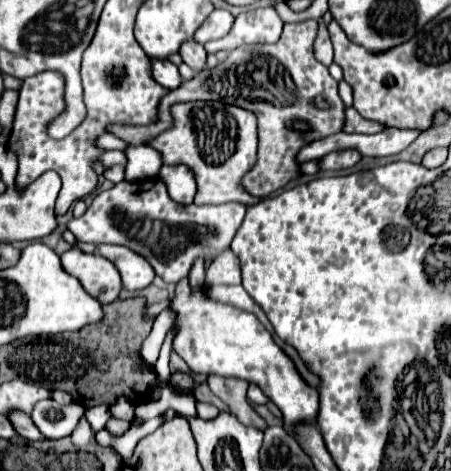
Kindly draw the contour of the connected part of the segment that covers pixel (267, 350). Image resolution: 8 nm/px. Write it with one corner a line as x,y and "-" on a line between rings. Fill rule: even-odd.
188,278
176,284
176,294
170,300
168,308
176,314
172,324
172,328
176,330
172,350
188,364
188,368
194,374
234,376
258,384
262,392
282,410
286,432
298,420
316,418
318,414
316,388
310,388
300,378
292,360
274,344
270,332
260,324
260,320
254,314
212,300
204,286
192,288

